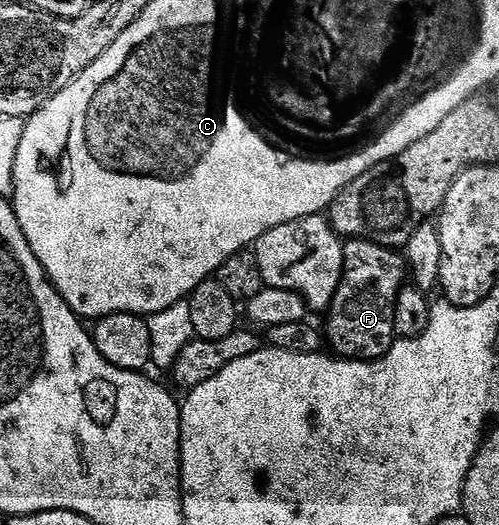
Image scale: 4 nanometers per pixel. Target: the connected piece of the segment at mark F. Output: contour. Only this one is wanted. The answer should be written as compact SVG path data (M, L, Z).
M351 239L344 244L345 260L339 289L324 316L323 335L334 356L371 363L381 359L395 341L393 318L395 301L407 283L404 254L392 247L381 247L366 239Z

